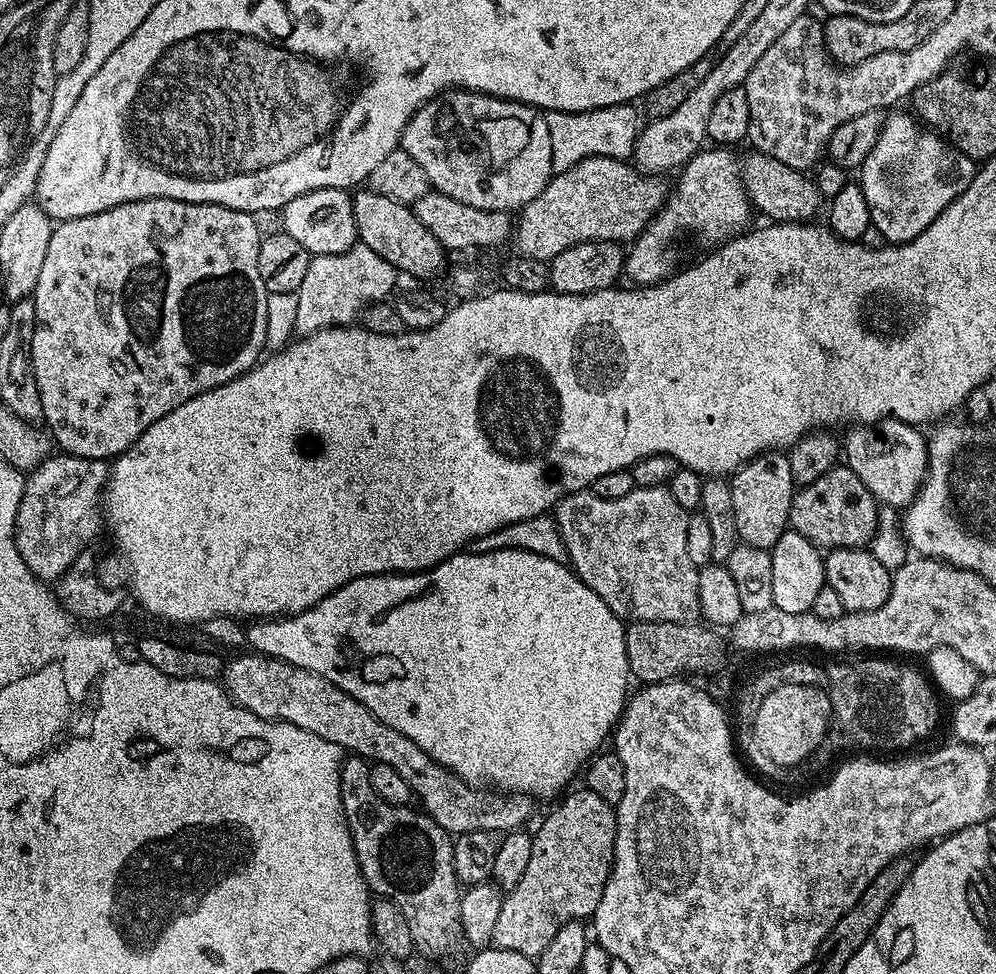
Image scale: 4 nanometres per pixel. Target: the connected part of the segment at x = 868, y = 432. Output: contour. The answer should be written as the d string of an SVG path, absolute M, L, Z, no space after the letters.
M880 420L876 424L858 424L847 429L842 436L842 456L846 466L862 478L862 486L870 490L870 494L881 505L889 504L892 508L903 510L912 503L919 487L928 473L928 445L923 431L915 424L907 424L901 420Z

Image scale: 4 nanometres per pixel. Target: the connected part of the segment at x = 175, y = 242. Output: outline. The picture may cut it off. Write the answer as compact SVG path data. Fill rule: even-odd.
M154 198L153 200L135 200L134 202L119 204L110 210L102 210L98 214L90 214L86 218L62 220L53 227L50 234L50 246L46 249L45 260L42 261L42 271L38 273L38 286L32 291L30 297L34 302L34 314L36 315L34 338L32 339L32 369L34 370L34 378L38 382L38 394L42 398L43 423L45 425L48 424L49 429L47 428L47 431L50 433L51 439L55 443L57 440L64 447L61 449L67 455L81 456L91 460L111 461L113 458L123 454L130 446L134 446L134 442L138 442L138 438L146 429L154 426L154 422L158 422L158 418L170 414L170 410L182 406L182 402L190 402L190 398L194 398L199 392L214 390L218 386L222 386L226 382L244 375L245 372L249 372L251 368L256 367L262 353L265 351L266 302L268 301L269 293L266 290L266 286L262 286L262 274L258 274L258 246L262 239L262 231L260 232L259 226L256 225L256 220L257 217L251 212L234 210L233 208L218 206L217 204L195 204L194 202L182 202L181 200Z

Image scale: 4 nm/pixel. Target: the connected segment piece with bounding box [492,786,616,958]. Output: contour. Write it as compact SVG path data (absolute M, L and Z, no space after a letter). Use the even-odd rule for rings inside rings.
M583 786L577 788L577 792L569 791L555 805L557 808L541 822L540 829L535 829L530 863L522 873L522 882L518 882L515 890L505 895L502 911L498 913L492 935L495 947L517 951L531 958L540 956L542 950L554 942L554 934L558 934L566 922L587 921L596 913L598 902L602 902L602 890L606 890L608 875L612 873L612 859L616 856L616 814L613 805L598 798L598 794Z

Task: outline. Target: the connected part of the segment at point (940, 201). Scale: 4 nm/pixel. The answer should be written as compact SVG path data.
M900 112L897 116L892 116L889 120L887 117L883 121L878 138L874 142L874 150L870 150L864 160L864 167L858 172L858 183L869 204L871 224L878 226L882 237L892 246L918 238L918 234L922 234L922 230L926 230L926 226L930 226L930 222L934 222L934 218L938 218L938 214L942 214L942 210L946 210L946 206L950 206L950 202L958 199L962 190L970 186L978 171L977 161L966 158L966 154L962 154L923 123L909 116Z

